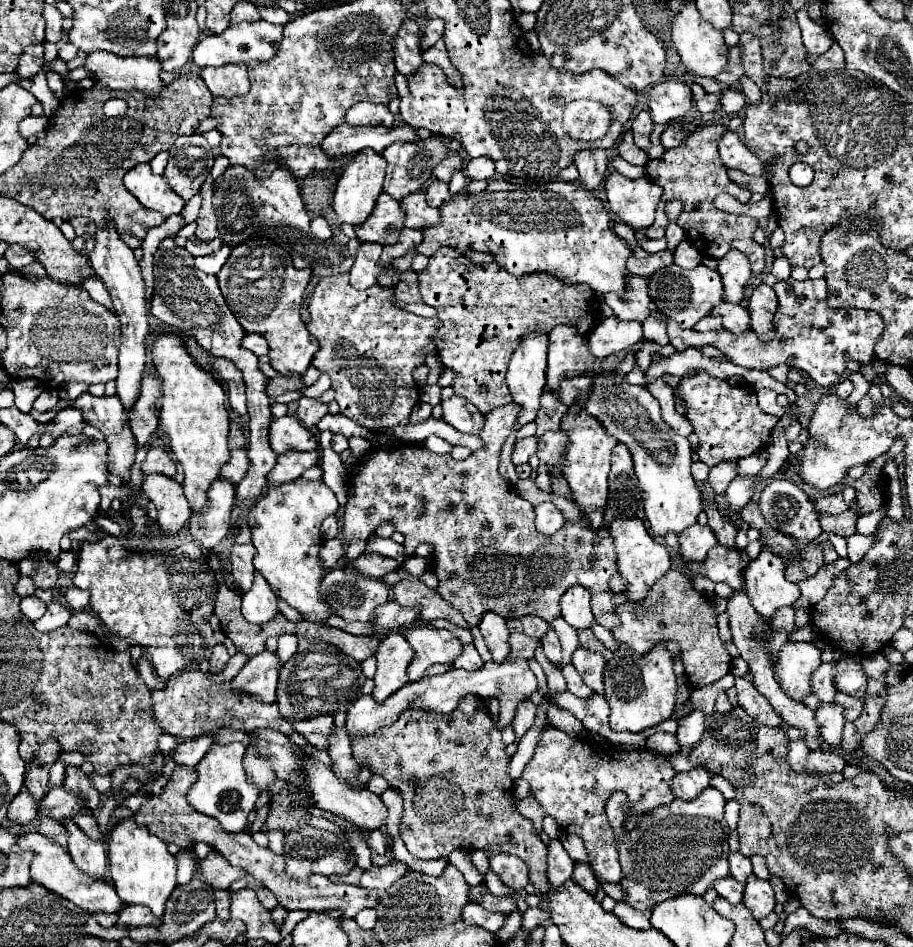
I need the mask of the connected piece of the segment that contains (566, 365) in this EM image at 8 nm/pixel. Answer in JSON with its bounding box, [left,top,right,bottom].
[547,325,595,389]

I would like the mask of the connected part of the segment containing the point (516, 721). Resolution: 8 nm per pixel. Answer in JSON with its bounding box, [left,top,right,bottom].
[513,701,537,735]

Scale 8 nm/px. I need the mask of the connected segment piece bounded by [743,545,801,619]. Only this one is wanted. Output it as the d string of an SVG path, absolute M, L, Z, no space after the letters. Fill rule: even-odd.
M763 545L759 555L751 559L743 571L751 605L767 619L773 617L779 607L793 605L801 595L799 587L785 579L785 567L787 561L771 547Z

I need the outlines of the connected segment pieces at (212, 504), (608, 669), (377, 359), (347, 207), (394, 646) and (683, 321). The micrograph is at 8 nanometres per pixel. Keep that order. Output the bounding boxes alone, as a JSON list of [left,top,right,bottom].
[[189,479,235,549],[603,643,677,733],[307,273,437,431],[333,149,385,225],[373,633,413,701],[649,263,723,329]]

